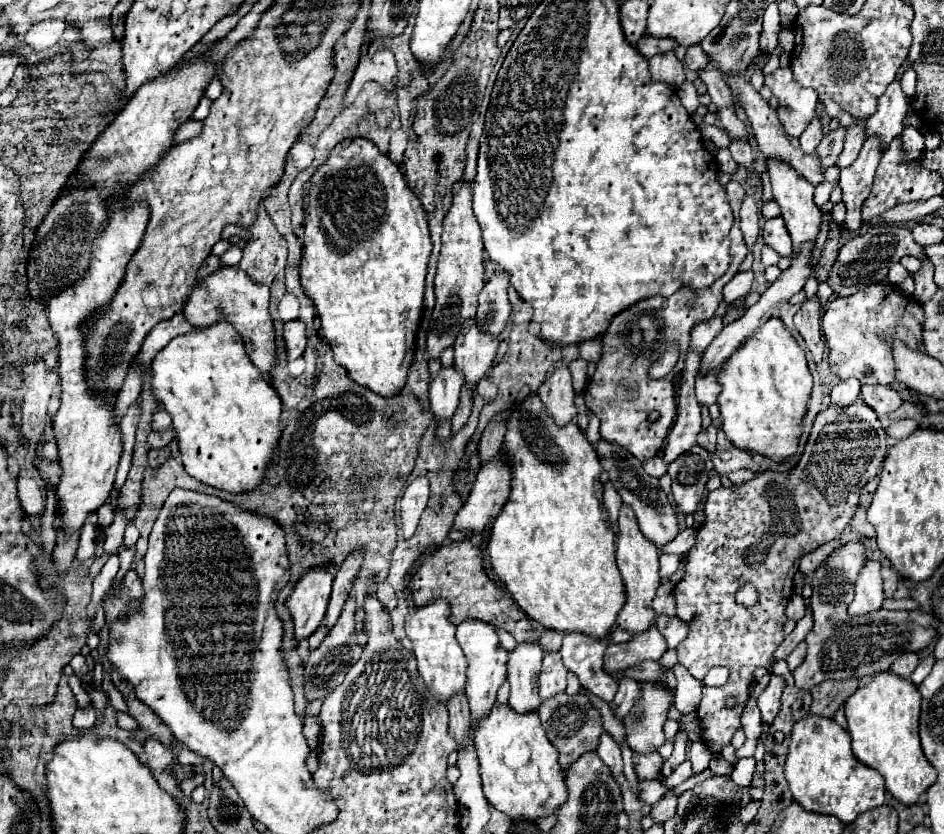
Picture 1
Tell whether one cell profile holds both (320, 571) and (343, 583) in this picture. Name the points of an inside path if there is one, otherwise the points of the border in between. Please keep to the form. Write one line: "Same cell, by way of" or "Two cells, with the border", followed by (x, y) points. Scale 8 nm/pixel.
Two cells, with the border (307, 639), (313, 635), (313, 632), (317, 630), (325, 617), (331, 597), (332, 585), (336, 576), (336, 569)

